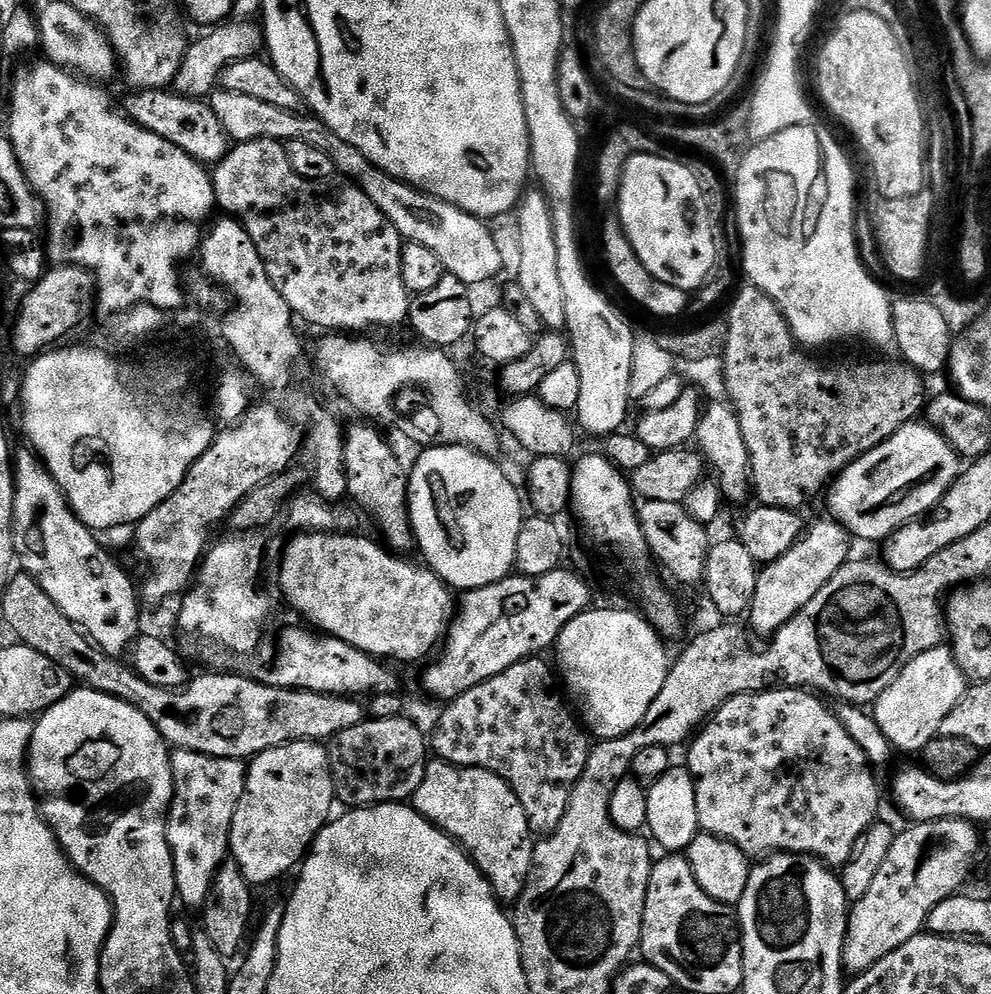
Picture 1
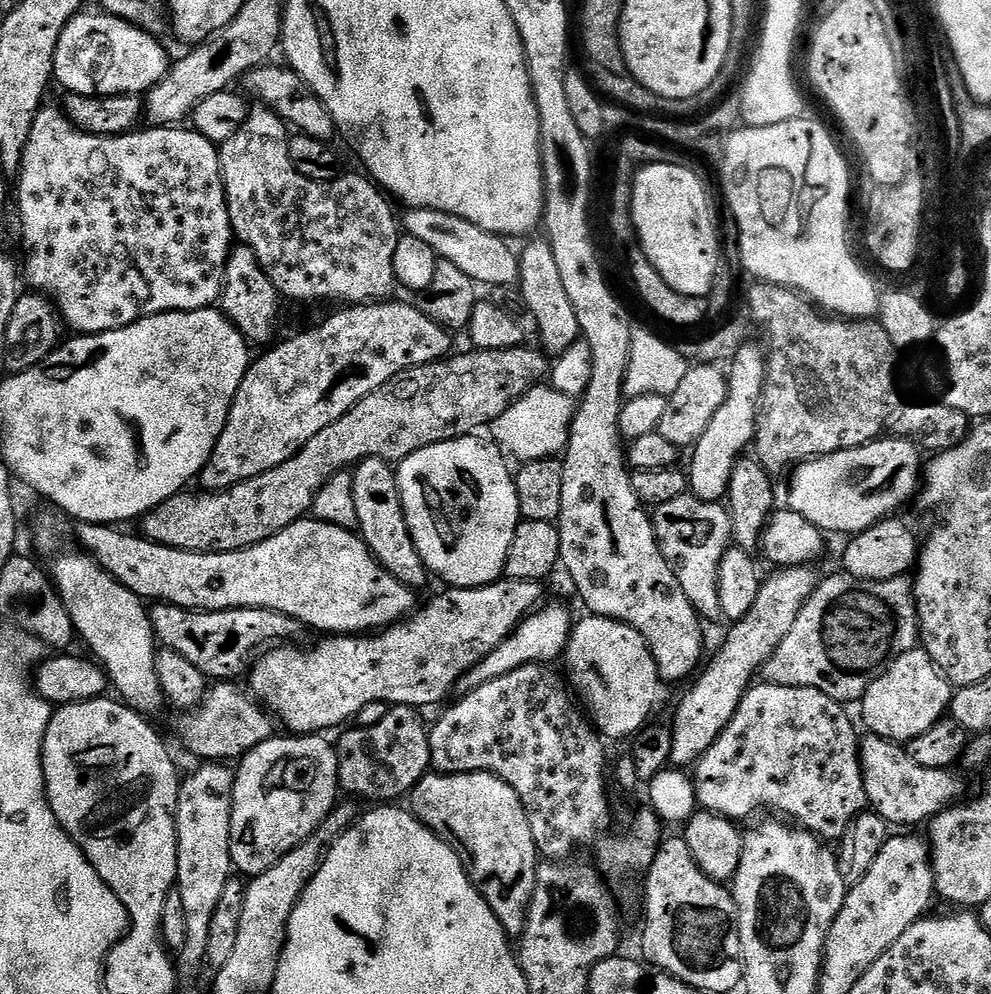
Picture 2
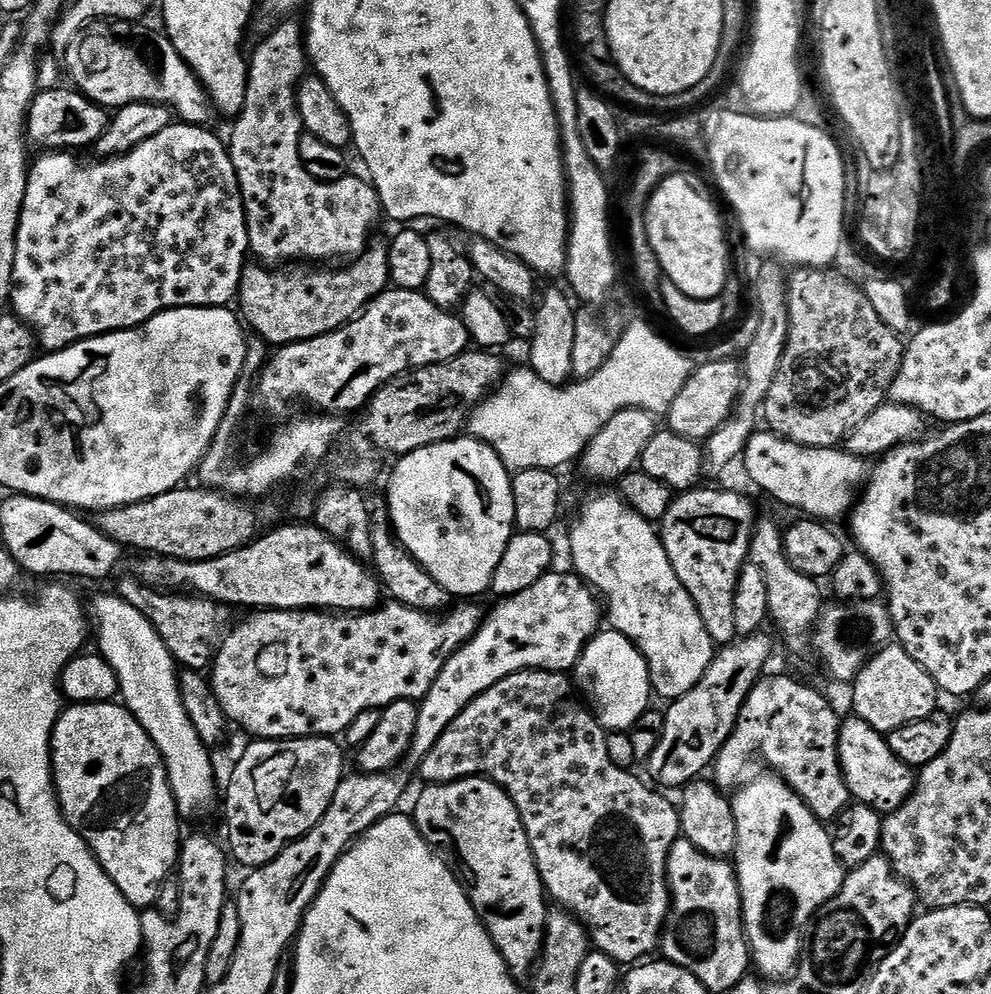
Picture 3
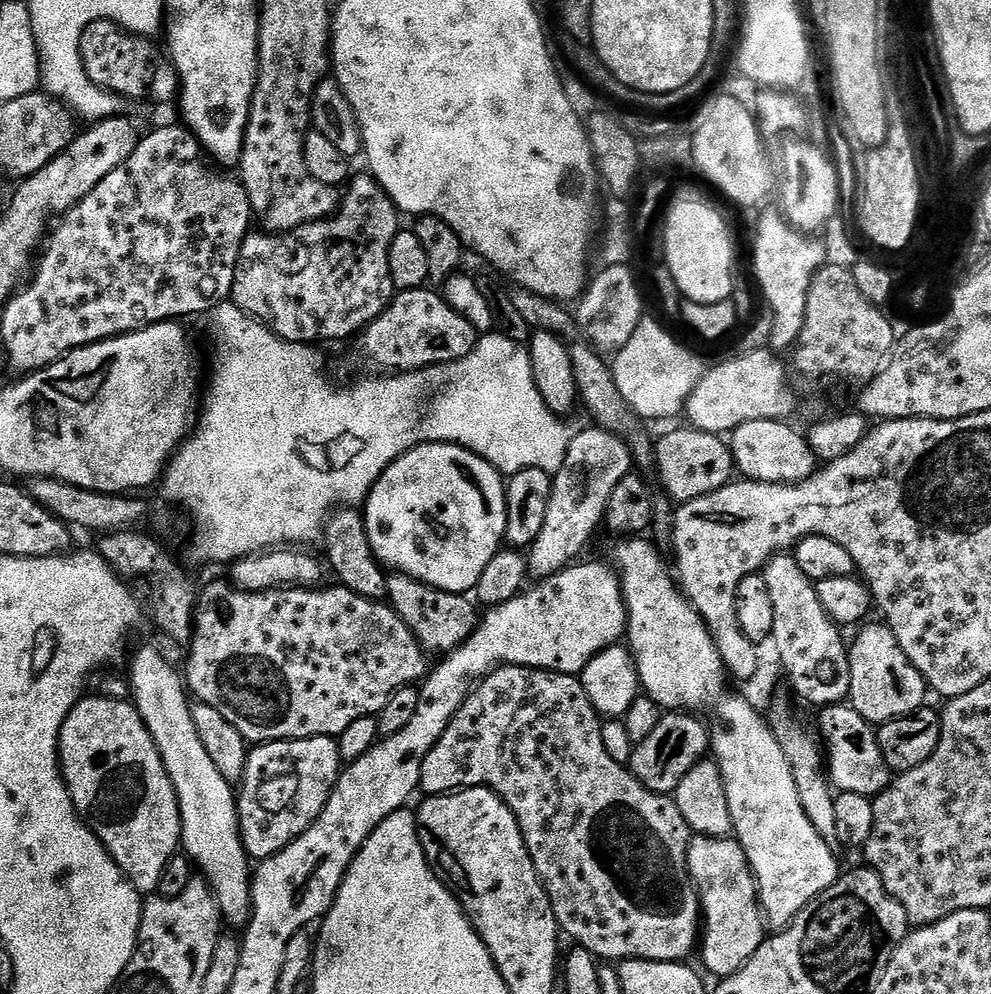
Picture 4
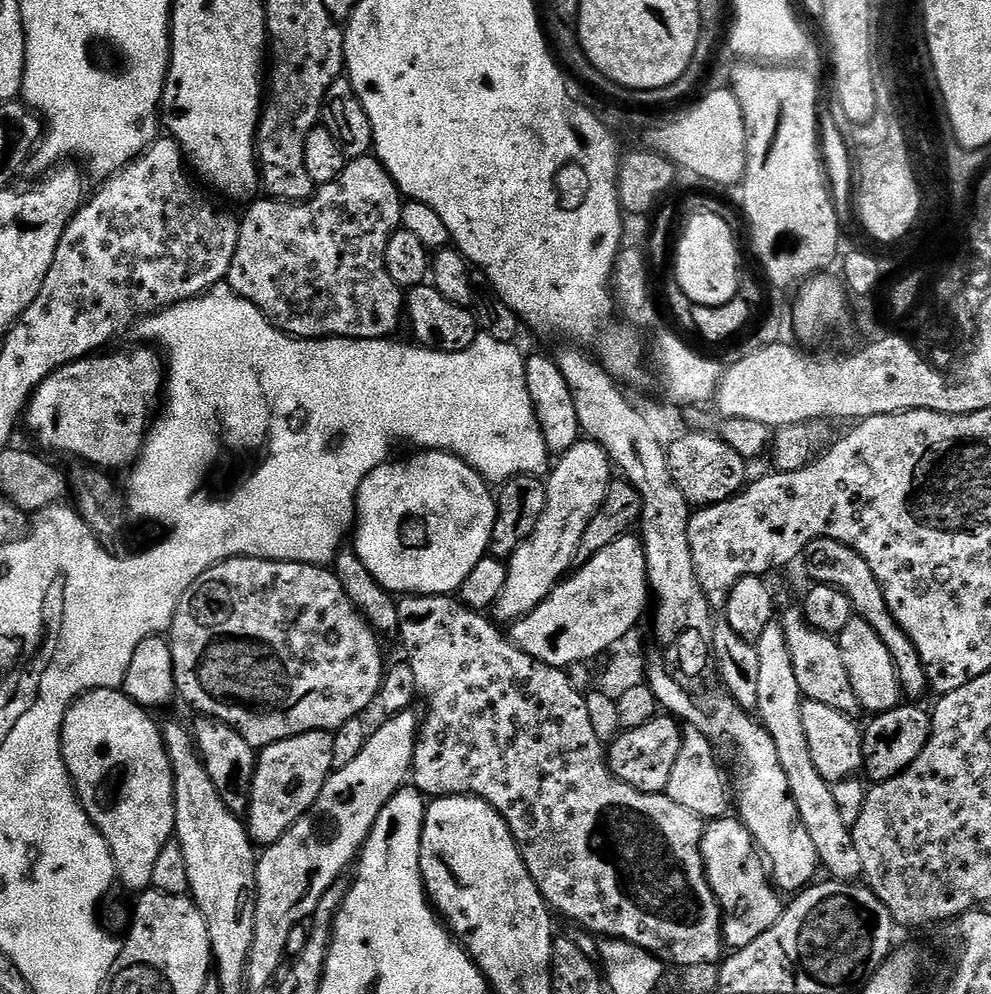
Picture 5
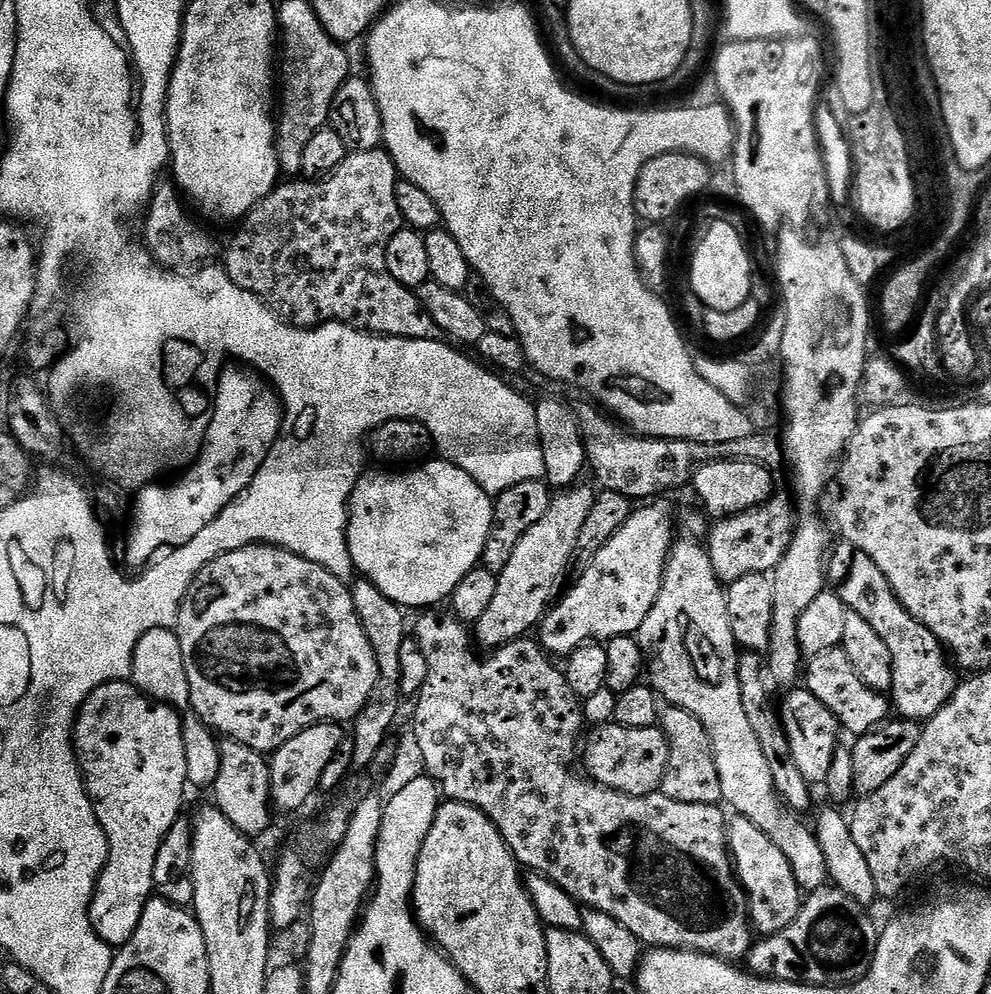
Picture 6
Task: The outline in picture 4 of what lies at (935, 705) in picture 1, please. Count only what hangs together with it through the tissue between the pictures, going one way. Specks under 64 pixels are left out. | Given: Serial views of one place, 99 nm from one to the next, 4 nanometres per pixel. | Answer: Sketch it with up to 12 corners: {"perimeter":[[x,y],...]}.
{"perimeter":[[887,623],[850,640],[848,700],[879,726],[930,689]]}

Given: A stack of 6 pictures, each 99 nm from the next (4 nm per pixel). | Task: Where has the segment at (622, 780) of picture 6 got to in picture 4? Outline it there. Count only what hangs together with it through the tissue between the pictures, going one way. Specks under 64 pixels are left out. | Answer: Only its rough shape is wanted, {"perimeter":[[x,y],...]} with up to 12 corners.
{"perimeter":[[683,710],[661,715],[632,749],[630,771],[675,793],[710,752],[710,728]]}

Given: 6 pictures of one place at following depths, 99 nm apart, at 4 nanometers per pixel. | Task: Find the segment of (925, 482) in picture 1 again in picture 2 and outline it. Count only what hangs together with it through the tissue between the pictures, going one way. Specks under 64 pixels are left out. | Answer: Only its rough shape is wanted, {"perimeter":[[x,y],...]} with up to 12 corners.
{"perimeter":[[881,438],[799,465],[787,507],[826,534],[895,517],[921,449]]}

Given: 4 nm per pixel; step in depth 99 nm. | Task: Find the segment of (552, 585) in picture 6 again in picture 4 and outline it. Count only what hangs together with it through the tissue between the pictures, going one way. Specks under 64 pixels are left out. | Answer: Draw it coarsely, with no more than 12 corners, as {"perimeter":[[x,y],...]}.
{"perimeter":[[599,426],[573,435],[552,476],[529,577],[562,572],[591,542],[632,449]]}

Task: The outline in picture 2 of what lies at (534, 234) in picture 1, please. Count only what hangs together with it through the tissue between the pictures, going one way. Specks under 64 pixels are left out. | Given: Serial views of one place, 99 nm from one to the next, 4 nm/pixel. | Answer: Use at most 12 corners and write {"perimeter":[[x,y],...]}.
{"perimeter":[[547,239],[519,253],[519,295],[539,347],[559,358],[581,339]]}

